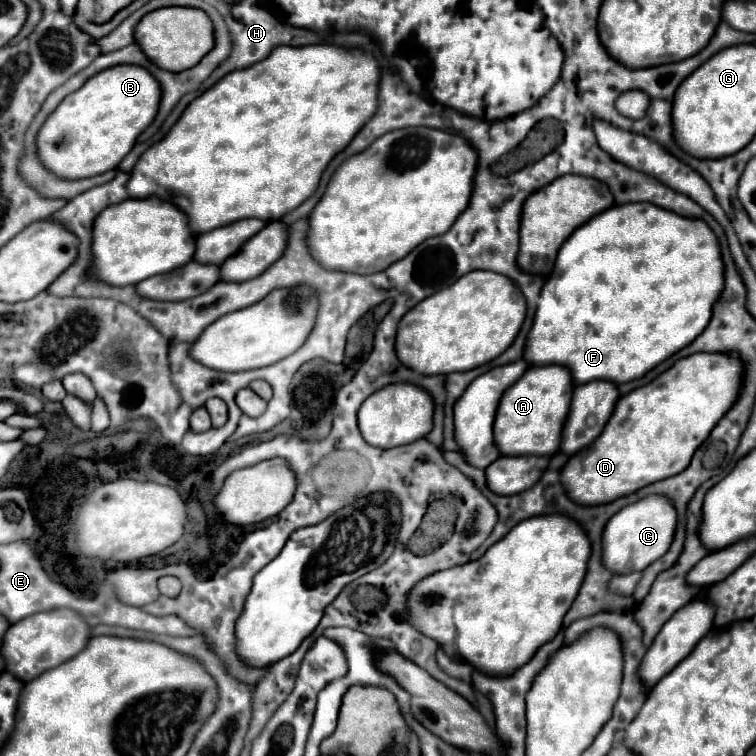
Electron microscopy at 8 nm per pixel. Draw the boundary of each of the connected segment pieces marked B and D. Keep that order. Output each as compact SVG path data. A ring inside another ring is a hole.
M117 64L91 76L47 118L37 136L41 162L57 176L79 180L115 170L137 136L155 120L161 102L157 78L141 66Z
M699 352L677 360L653 382L621 396L601 436L591 446L571 456L567 466L561 470L561 480L565 484L567 494L573 496L577 504L607 504L635 492L637 488L643 488L647 484L675 476L677 472L685 470L691 462L693 452L705 442L705 438L721 420L721 416L725 416L725 412L735 404L741 392L741 380L745 378L743 370L745 368L741 368L741 360L737 360L737 356Z

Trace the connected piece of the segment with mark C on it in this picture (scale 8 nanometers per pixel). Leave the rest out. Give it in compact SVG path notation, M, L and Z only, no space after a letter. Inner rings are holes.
M645 496L633 504L627 504L605 526L603 564L615 574L645 570L651 562L655 562L669 550L675 536L675 528L677 528L677 510L673 508L673 504L669 504L669 500L665 500L665 496Z

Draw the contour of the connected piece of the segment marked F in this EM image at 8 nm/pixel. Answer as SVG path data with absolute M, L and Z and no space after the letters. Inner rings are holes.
M655 204L613 206L605 212L601 212L599 216L593 216L593 220L585 222L581 228L577 228L561 246L561 250L557 254L555 268L549 274L549 278L541 290L541 298L539 298L539 306L537 306L537 314L535 314L535 324L531 328L523 358L533 366L563 364L573 372L575 384L585 384L591 380L609 380L615 384L623 384L623 382L643 378L657 364L661 364L663 360L673 356L677 350L685 348L687 344L691 344L695 340L695 336L707 328L707 324L713 316L713 304L717 302L717 296L721 296L721 292L725 288L723 272L725 272L725 264L721 258L719 240L703 220L689 220L685 216L677 216L675 212L665 212L665 208L657 208Z

